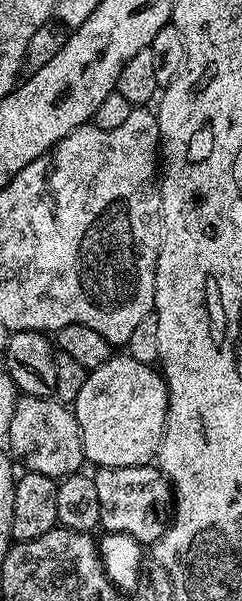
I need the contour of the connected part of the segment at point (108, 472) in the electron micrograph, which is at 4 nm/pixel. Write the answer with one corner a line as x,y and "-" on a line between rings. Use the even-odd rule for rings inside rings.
148,465
98,468
92,476
98,490
100,528
104,532
131,535
142,545
151,545
167,528
172,488
160,468

